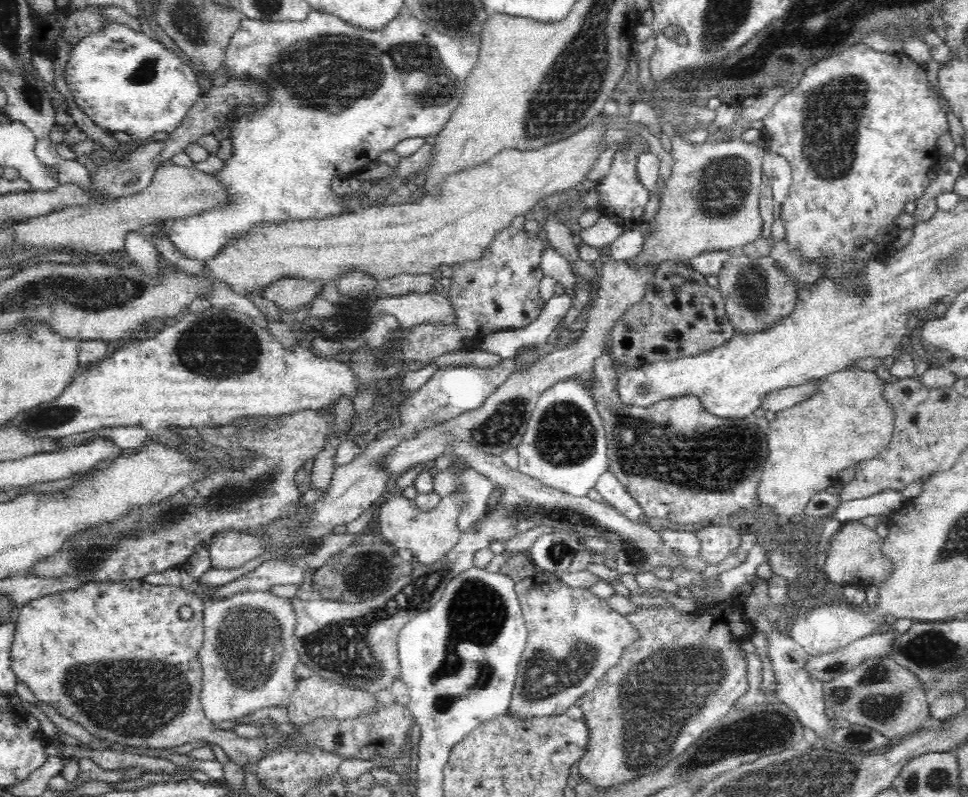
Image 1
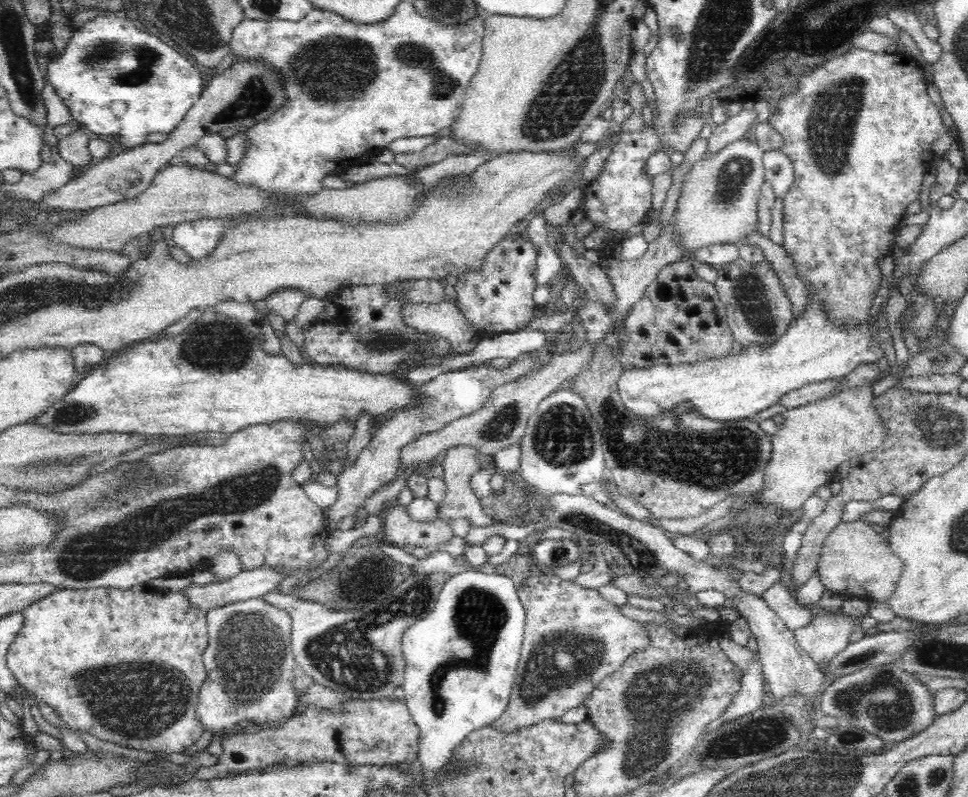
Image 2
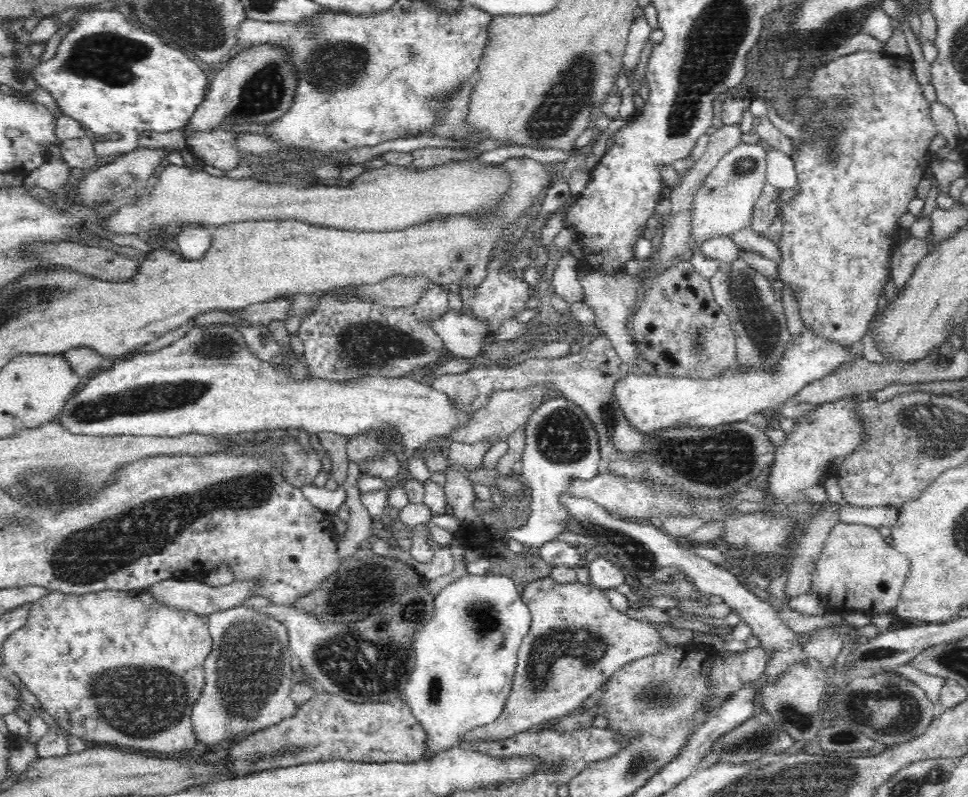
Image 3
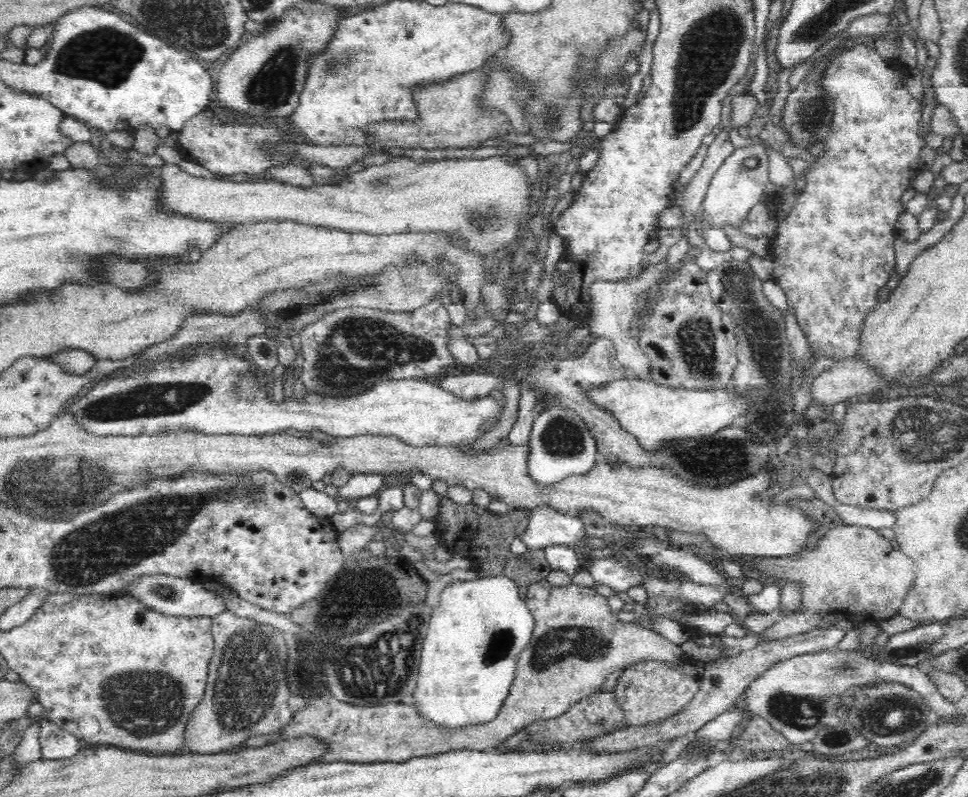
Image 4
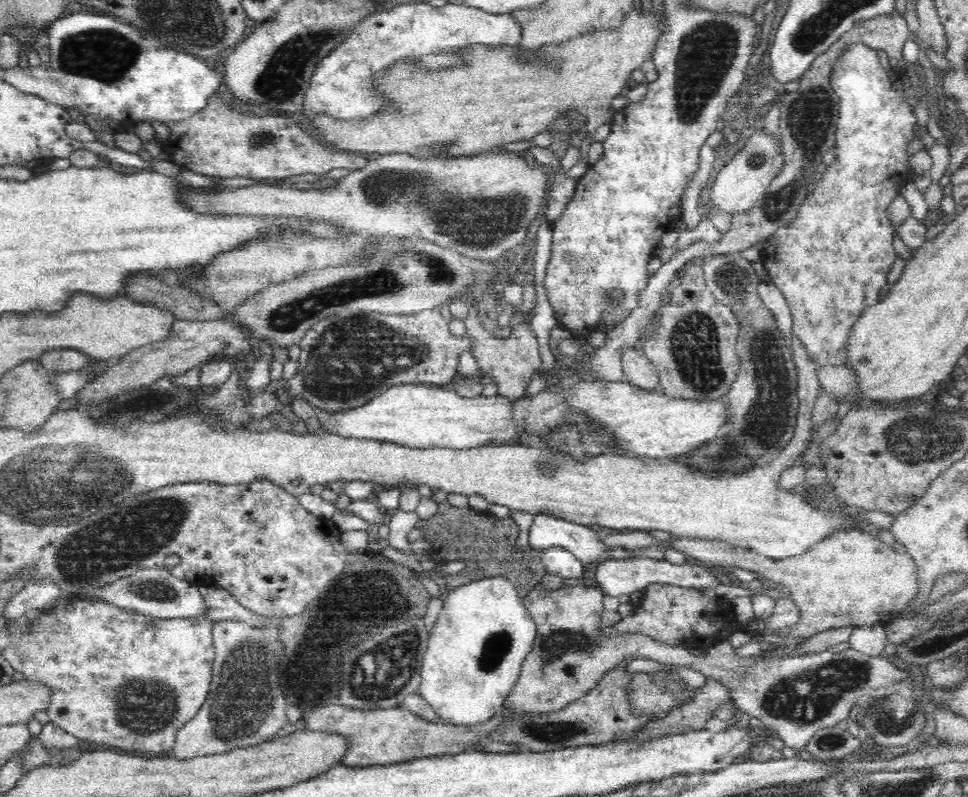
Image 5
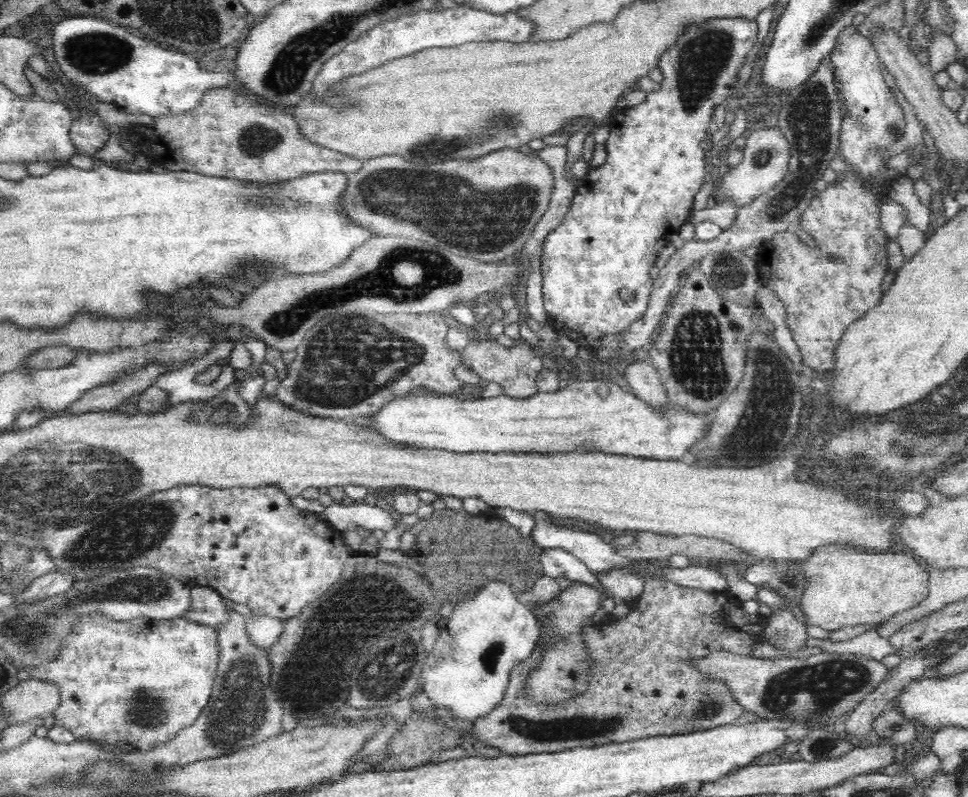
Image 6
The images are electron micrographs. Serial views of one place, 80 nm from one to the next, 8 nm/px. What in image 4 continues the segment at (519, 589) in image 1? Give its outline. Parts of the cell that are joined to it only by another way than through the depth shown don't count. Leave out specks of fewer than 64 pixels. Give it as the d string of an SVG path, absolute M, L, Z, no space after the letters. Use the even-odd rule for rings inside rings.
M542 579L542 582L528 586L524 602L535 620L533 635L518 655L517 676L505 703L490 722L448 728L422 718L414 705L354 706L328 694L310 700L279 732L284 740L312 734L328 743L330 750L321 758L322 763L400 763L450 750L488 751L498 748L501 742L522 730L522 726L562 716L574 703L600 689L604 680L620 668L647 660L691 661L682 646L656 631L616 618L606 599L595 587L573 583L554 586Z

